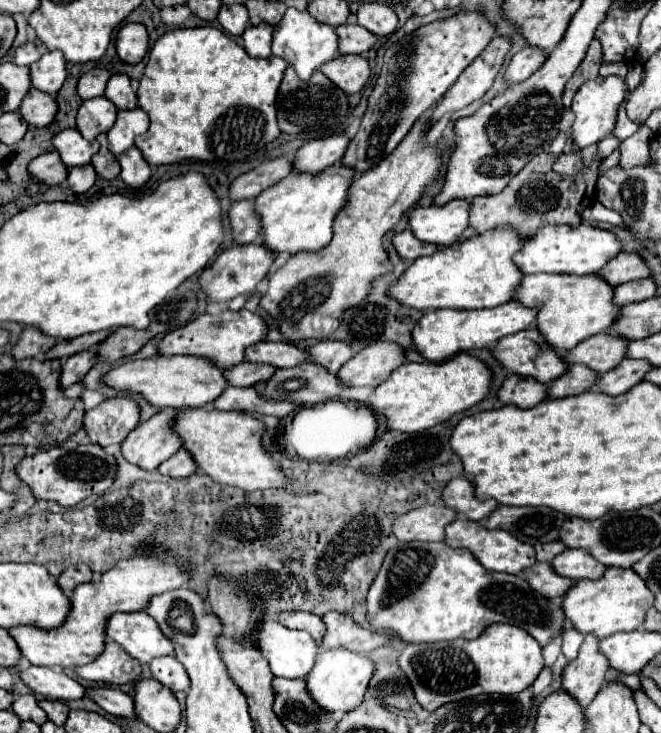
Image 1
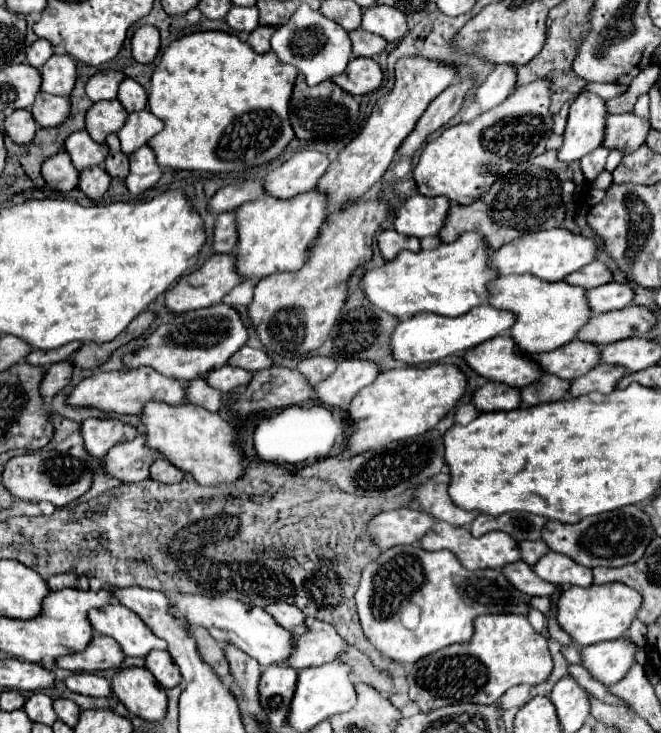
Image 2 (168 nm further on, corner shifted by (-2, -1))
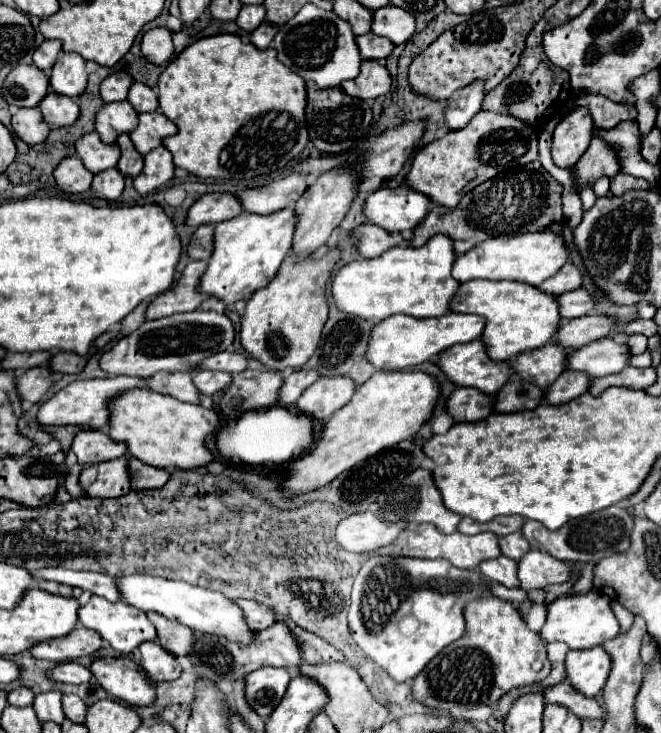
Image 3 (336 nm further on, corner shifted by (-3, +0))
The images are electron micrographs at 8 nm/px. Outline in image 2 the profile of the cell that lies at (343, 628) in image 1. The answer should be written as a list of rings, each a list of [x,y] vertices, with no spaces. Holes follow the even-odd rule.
[[[308,618],[306,626],[310,630],[298,638],[298,652],[294,652],[290,658],[292,668],[300,670],[338,660],[350,648],[350,644],[342,640],[332,624],[318,618]]]

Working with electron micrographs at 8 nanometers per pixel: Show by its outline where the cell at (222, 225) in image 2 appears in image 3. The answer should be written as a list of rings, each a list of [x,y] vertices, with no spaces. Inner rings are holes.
[[[201,225],[195,229],[195,233],[191,235],[191,241],[187,245],[187,255],[191,259],[209,261],[209,257],[211,257],[211,233],[213,233],[213,225]]]

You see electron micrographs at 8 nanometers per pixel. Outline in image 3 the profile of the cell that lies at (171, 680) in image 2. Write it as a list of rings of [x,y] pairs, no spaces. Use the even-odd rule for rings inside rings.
[[[145,641],[137,647],[139,653],[139,665],[145,669],[147,677],[157,683],[157,681],[173,681],[181,675],[181,665],[175,655],[159,647],[155,641]]]

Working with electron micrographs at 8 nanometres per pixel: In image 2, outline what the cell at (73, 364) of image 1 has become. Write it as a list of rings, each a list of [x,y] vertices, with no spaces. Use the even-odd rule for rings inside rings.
[[[58,362],[46,370],[46,378],[42,380],[42,396],[52,398],[62,392],[72,380],[74,364],[72,362]]]

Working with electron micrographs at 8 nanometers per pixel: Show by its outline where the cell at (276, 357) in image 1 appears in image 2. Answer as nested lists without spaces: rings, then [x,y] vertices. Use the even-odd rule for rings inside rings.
[[[244,346],[230,358],[230,364],[238,366],[238,368],[244,368],[244,370],[250,370],[250,372],[258,372],[258,370],[272,368],[274,360],[264,350]]]

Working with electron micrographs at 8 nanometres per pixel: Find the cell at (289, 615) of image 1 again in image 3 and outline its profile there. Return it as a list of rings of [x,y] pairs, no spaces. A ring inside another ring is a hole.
[[[235,599],[233,601],[241,611],[243,611],[243,617],[247,621],[247,625],[255,631],[263,629],[263,627],[269,627],[271,623],[275,623],[275,617],[273,617],[273,609],[271,607],[263,607],[255,601],[247,601],[247,599]]]

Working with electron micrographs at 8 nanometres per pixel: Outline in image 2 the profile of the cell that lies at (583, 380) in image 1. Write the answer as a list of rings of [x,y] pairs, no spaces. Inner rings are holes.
[[[544,374],[538,384],[530,384],[522,388],[522,400],[528,406],[542,404],[542,402],[556,402],[568,398],[570,380],[562,380],[554,374]]]

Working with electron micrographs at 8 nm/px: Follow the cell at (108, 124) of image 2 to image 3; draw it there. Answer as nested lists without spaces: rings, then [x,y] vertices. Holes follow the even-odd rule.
[[[117,101],[103,105],[99,109],[95,127],[101,135],[103,143],[115,143],[121,133],[131,133],[139,125],[137,111],[131,107],[129,101]]]

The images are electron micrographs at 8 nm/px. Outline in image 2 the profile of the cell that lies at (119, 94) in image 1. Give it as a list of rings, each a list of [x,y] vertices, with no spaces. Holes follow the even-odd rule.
[[[124,78],[118,88],[118,100],[126,108],[126,112],[138,112],[144,110],[148,104],[146,90],[132,78]]]

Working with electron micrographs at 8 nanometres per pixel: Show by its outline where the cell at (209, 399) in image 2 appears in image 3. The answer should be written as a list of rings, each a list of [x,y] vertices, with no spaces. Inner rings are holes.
[[[159,371],[157,375],[147,379],[147,387],[155,389],[157,393],[171,395],[179,401],[199,403],[199,391],[195,391],[195,385],[193,385],[191,375],[187,371],[177,371],[177,373]]]

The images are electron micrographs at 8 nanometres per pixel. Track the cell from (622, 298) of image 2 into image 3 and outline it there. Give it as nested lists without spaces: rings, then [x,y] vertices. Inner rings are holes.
[[[585,289],[567,291],[563,295],[557,295],[555,301],[559,303],[559,315],[561,315],[561,319],[583,317],[593,307],[593,297]]]

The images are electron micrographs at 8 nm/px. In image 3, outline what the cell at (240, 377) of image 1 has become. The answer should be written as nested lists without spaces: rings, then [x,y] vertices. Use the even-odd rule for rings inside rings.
[[[193,371],[193,385],[203,395],[215,395],[217,391],[223,391],[229,381],[231,375],[221,371]]]

